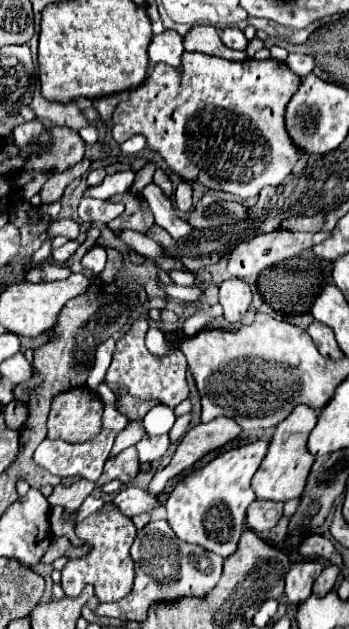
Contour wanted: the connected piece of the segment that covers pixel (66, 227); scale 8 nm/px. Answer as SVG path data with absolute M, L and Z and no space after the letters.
M59 218L59 220L55 220L53 224L49 224L47 234L49 234L51 238L55 238L55 236L65 236L65 238L69 238L69 240L75 240L75 238L81 234L81 226L79 226L75 220L71 220L71 218Z

